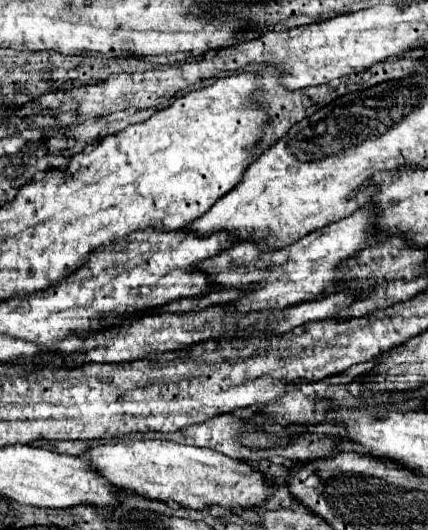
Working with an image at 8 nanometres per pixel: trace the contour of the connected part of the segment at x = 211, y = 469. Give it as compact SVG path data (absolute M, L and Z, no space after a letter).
M123 439L117 443L93 445L81 457L115 487L129 489L147 499L173 499L189 509L203 509L205 505L221 505L225 509L251 507L269 497L267 481L259 471L213 449L161 439Z

